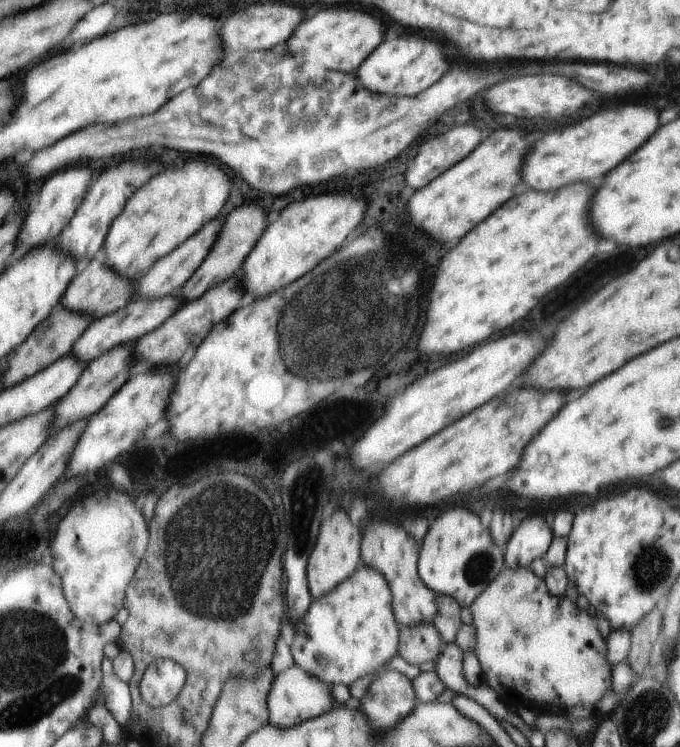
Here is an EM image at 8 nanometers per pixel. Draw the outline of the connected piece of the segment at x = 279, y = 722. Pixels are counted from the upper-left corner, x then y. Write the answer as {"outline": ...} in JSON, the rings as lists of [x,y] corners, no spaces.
{"outline":[[[296,664],[277,674],[271,682],[267,694],[269,710],[269,724],[282,729],[289,729],[301,725],[307,720],[324,714],[334,707],[332,686],[320,680],[316,675],[307,673],[301,666]]]}

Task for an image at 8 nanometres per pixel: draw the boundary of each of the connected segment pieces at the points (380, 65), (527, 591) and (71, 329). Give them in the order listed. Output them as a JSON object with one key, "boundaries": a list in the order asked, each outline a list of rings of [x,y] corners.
{"boundaries":[[[[404,34],[392,40],[384,40],[382,46],[378,46],[378,50],[372,52],[370,58],[366,58],[366,62],[362,62],[358,78],[361,85],[372,92],[394,98],[412,97],[438,82],[442,74],[448,70],[448,66],[450,64],[438,42],[422,38],[418,34]]],[[[505,566],[502,572],[475,598],[475,601],[469,606],[476,635],[475,655],[480,662],[483,683],[489,685],[497,692],[500,701],[504,700],[505,704],[514,704],[514,709],[516,709],[516,702],[520,702],[520,700],[527,702],[527,706],[530,708],[539,707],[542,704],[544,706],[550,704],[551,707],[566,708],[569,706],[594,707],[596,702],[612,688],[612,669],[607,659],[607,643],[605,643],[605,639],[598,631],[598,622],[592,610],[585,611],[580,609],[579,606],[581,604],[574,603],[566,596],[557,597],[552,595],[548,590],[545,579],[536,576],[530,567],[511,569]]],[[[58,306],[54,309],[50,318],[46,318],[46,322],[42,322],[42,326],[38,326],[38,334],[34,334],[34,338],[30,338],[30,342],[24,341],[17,349],[8,356],[8,370],[3,370],[4,389],[12,385],[18,385],[25,378],[32,377],[38,373],[38,370],[48,369],[50,362],[56,362],[62,357],[70,354],[74,342],[82,336],[82,332],[86,332],[86,328],[92,324],[92,318],[88,314],[78,314],[66,307]]]]}

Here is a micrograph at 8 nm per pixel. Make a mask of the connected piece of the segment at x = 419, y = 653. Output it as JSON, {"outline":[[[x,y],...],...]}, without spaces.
{"outline":[[[432,621],[399,627],[398,654],[414,666],[436,660],[444,645],[439,630]]]}

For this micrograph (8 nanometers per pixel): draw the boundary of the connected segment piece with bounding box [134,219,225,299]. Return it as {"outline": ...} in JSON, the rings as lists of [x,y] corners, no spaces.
{"outline":[[[212,219],[207,222],[196,234],[193,234],[188,240],[184,241],[184,244],[180,244],[176,250],[173,250],[160,258],[154,266],[151,266],[152,270],[140,277],[140,280],[136,282],[134,292],[140,296],[140,298],[148,299],[163,297],[166,294],[178,294],[184,283],[198,270],[198,267],[204,262],[204,259],[210,254],[214,243],[217,241],[219,232],[224,226],[224,221],[219,219]]]}

